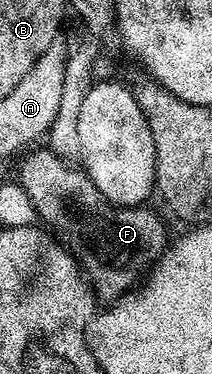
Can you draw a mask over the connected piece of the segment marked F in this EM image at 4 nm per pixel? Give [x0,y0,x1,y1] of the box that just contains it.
[17,148,167,298]

